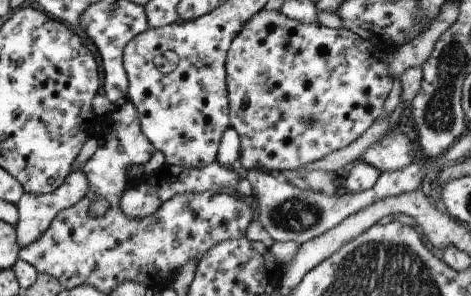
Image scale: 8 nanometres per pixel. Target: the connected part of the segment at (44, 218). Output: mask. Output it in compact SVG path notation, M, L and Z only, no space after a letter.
M77 168L53 193L40 196L24 193L16 203L18 209L16 240L20 247L35 242L47 231L52 219L55 219L61 210L74 206L89 191L87 176L82 168Z

